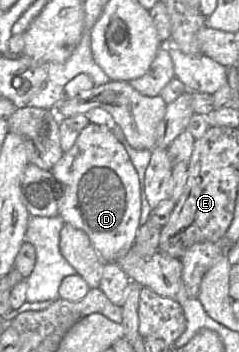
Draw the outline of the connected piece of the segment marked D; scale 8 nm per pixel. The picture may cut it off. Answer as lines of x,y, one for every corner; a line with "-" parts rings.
89,123
80,132
72,148
63,154
50,172
61,185
61,196
58,201
59,217
64,223
84,231
104,262
116,262
133,247
140,227
139,176
124,145
110,129

